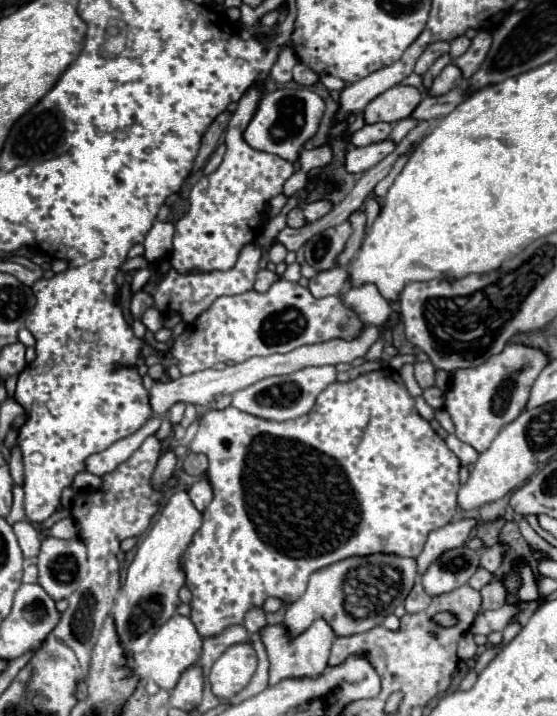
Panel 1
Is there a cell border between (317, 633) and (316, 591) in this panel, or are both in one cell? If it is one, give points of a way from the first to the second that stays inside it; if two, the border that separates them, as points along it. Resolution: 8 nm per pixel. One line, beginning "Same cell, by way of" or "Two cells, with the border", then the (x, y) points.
Two cells, with the border (282, 624), (287, 630), (289, 639), (295, 640), (317, 619), (324, 619), (332, 627), (336, 637)

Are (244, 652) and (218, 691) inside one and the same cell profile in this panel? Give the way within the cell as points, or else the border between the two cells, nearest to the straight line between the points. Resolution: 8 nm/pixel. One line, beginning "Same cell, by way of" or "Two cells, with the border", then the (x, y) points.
Same cell, by way of (226, 672), (222, 688)

